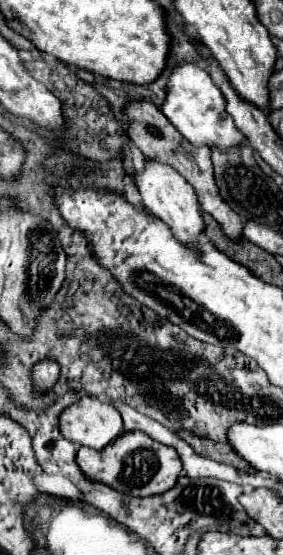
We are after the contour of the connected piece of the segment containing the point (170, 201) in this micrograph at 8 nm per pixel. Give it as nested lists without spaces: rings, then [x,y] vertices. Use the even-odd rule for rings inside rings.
[[[146,160],[144,170],[134,174],[134,182],[142,196],[142,204],[154,216],[158,216],[172,230],[172,234],[178,240],[182,240],[184,244],[190,246],[202,238],[204,222],[202,222],[202,214],[200,214],[200,206],[198,206],[194,188],[172,166],[166,166],[162,162],[154,162],[154,160]]]

